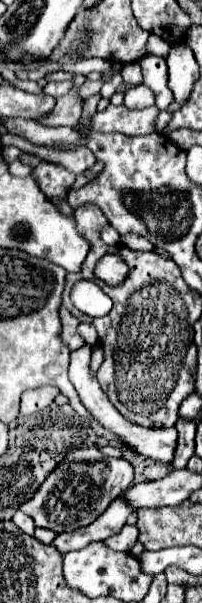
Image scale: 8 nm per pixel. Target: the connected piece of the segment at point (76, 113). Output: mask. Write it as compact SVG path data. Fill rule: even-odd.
M75 75L75 87L71 89L71 93L63 95L57 99L57 105L53 107L51 113L35 119L37 123L43 123L47 127L61 127L61 125L67 125L67 127L75 127L79 117L81 117L81 107L83 107L83 101L79 99L77 95L77 89L87 81L85 75Z

